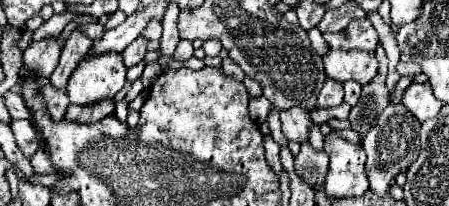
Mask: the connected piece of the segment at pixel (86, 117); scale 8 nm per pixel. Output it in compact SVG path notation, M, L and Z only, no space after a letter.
M103 99L91 105L69 105L65 119L75 121L75 123L95 123L115 111L115 99Z

